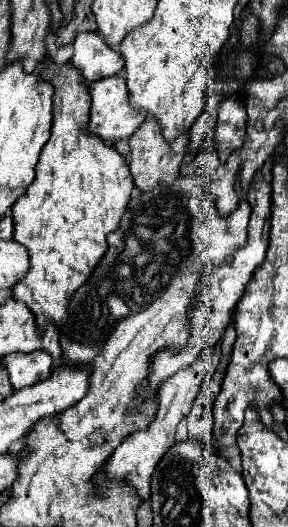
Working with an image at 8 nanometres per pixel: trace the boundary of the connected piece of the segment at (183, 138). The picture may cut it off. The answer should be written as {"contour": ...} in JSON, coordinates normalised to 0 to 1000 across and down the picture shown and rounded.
{"contour":[[[510,220],[503,231],[476,243],[476,250],[448,262],[448,277],[455,277],[455,334],[469,353],[503,364],[545,349],[594,349],[615,334],[622,334],[622,319],[628,319],[628,304],[649,292],[649,273],[656,273],[656,250],[622,254],[601,269],[580,269],[559,254],[559,243],[545,235],[545,228],[531,220]]]}

